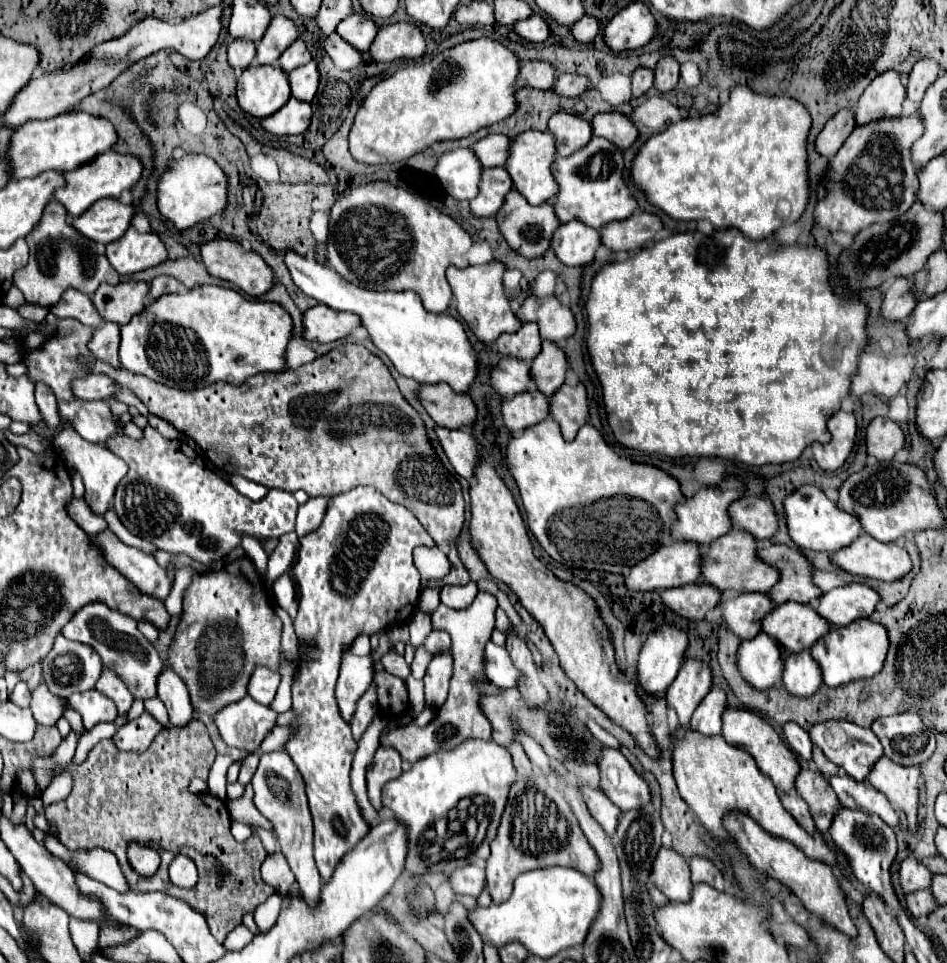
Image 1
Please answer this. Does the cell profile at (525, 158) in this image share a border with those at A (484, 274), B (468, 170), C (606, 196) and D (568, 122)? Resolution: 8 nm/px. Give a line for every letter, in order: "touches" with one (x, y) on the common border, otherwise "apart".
A: apart
B: apart
C: touches (556, 178)
D: touches (555, 139)

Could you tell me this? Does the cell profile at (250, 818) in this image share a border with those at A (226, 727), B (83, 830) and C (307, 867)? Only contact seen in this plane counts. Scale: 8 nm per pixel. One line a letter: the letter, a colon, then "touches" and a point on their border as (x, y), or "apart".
A: apart
B: touches (229, 812)
C: touches (258, 809)

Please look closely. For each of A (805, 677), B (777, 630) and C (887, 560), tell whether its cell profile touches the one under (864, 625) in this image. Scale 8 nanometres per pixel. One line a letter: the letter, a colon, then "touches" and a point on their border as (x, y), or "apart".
A: touches (818, 664)
B: touches (820, 637)
C: apart

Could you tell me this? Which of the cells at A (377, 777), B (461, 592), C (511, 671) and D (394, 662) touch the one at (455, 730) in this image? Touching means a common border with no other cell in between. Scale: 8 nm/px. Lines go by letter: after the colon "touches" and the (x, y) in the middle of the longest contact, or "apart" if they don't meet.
A: touches (393, 748)
B: touches (460, 608)
C: touches (484, 661)
D: apart

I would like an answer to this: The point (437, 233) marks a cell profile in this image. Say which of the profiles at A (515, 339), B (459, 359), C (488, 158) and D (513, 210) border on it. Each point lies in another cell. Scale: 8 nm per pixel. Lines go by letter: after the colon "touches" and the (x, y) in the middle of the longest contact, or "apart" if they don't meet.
A: apart
B: touches (385, 290)
C: apart
D: apart

